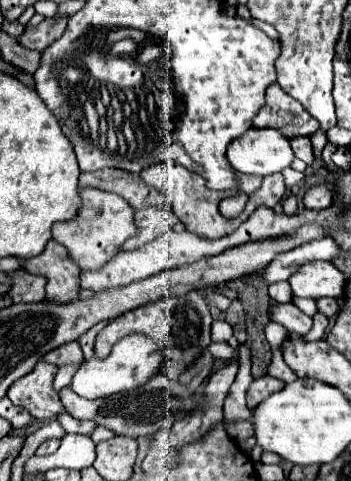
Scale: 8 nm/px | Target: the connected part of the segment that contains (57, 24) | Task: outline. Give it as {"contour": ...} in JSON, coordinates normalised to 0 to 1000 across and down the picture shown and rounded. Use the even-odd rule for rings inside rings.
{"contour":[[[131,37],[125,46],[114,46],[103,54],[74,54],[74,62],[46,83],[68,100],[120,108],[120,100],[137,100],[160,79],[177,75],[177,67],[188,58],[188,46],[194,46],[188,37],[182,42]]]}

